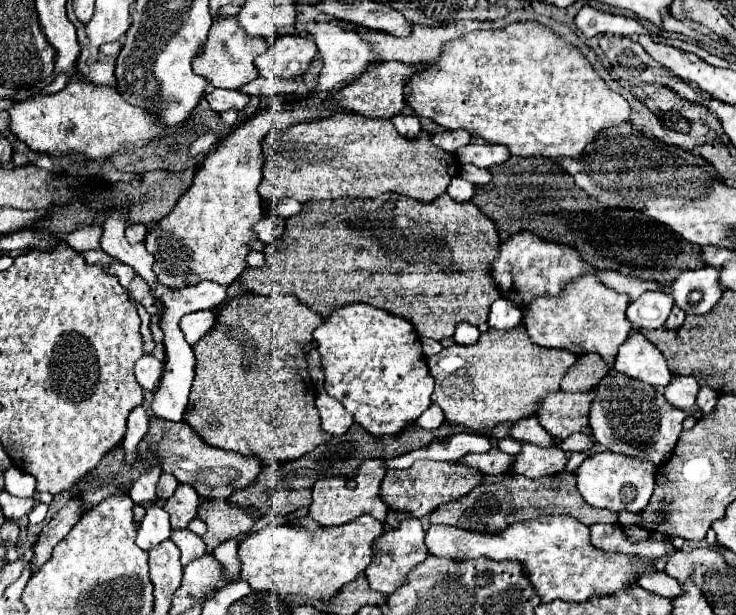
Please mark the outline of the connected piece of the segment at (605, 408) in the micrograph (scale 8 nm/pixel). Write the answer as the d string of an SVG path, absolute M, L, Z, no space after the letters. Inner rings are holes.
M610 373L602 377L602 383L592 389L596 393L594 403L590 405L590 429L594 439L614 453L634 455L642 459L650 459L656 465L670 459L672 449L682 431L682 421L688 413L672 407L660 391L642 383L638 379L630 379L628 375L612 377Z

